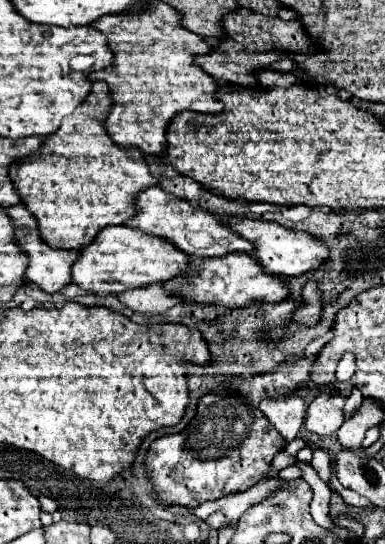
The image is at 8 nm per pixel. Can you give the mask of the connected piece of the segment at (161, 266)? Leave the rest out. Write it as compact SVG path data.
M106 226L90 244L78 248L78 258L72 264L72 280L92 294L120 294L130 288L158 284L174 276L188 274L186 254L162 238L132 230L128 226Z

